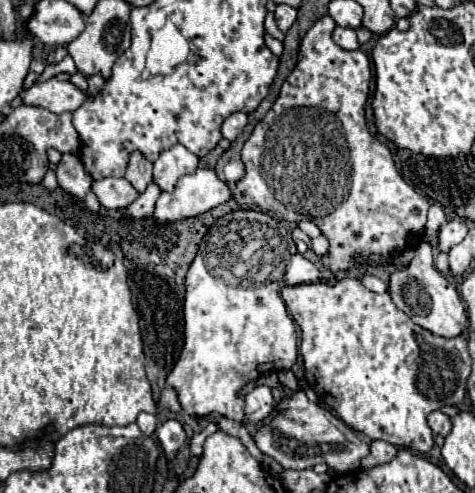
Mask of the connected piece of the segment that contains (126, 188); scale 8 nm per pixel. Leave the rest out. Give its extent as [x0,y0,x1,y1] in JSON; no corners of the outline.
[92,177,140,209]

